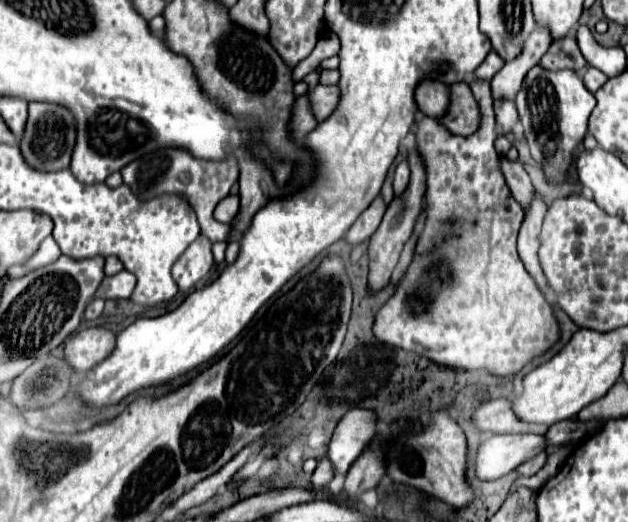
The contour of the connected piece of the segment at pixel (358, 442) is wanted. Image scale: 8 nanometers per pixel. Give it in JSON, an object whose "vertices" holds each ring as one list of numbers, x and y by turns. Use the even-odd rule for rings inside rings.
{"vertices":[[348,411,336,425,334,437,328,447,328,457,334,463,336,473,346,473,374,435,376,415,372,411]]}

